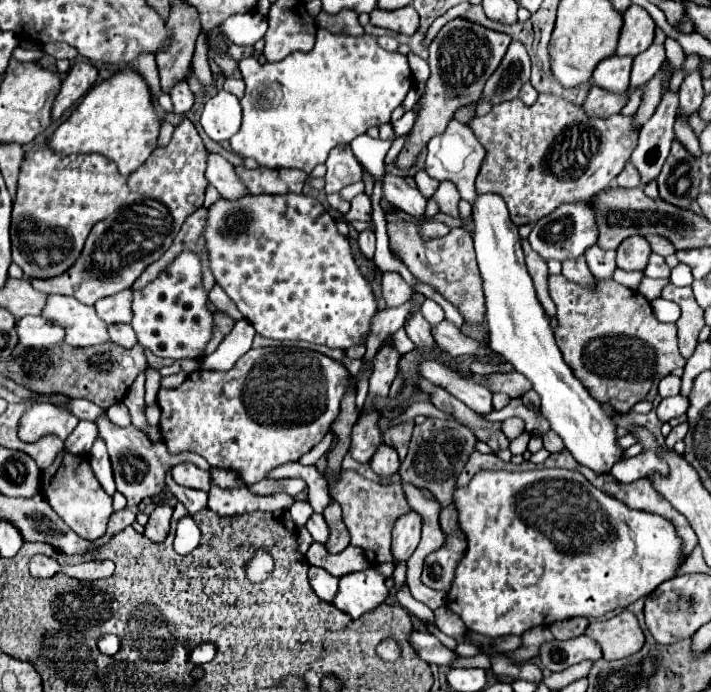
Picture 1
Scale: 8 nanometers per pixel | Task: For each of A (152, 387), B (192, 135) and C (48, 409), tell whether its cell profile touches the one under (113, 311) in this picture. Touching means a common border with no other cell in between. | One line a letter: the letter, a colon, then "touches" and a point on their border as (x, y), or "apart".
A: apart
B: touches (111, 295)
C: apart

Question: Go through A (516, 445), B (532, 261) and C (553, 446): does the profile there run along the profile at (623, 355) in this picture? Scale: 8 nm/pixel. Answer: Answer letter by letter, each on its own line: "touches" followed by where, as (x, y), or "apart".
A: apart
B: touches (550, 296)
C: apart

